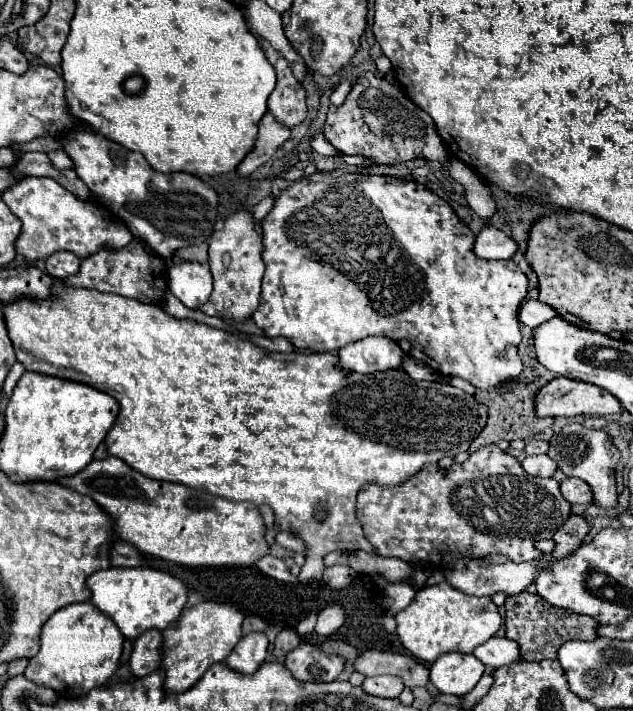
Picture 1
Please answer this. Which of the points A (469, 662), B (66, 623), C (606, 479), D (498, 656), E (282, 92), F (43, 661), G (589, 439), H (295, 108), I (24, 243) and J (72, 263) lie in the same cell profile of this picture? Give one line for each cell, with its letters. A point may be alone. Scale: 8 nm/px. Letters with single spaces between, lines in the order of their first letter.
A
B F
C G
D
E H
I
J

